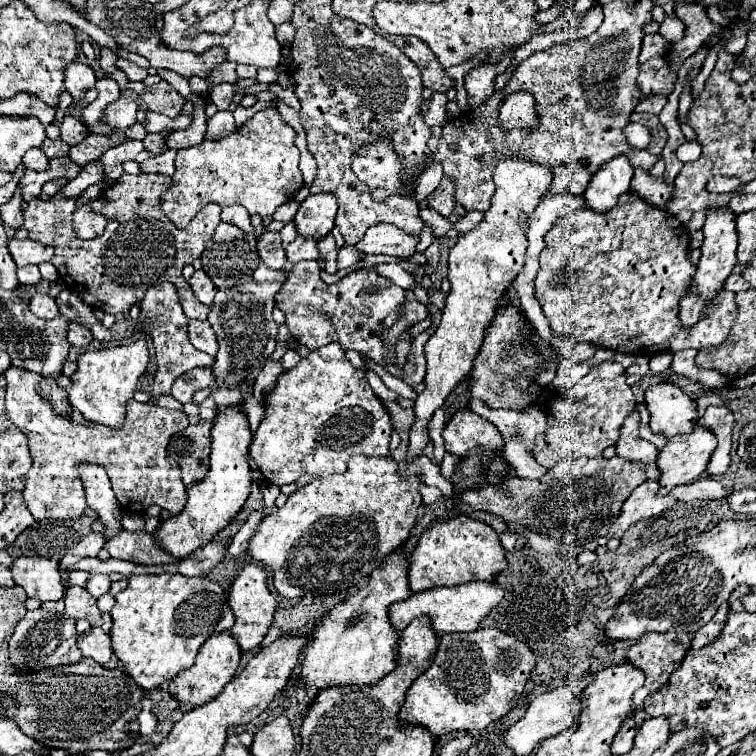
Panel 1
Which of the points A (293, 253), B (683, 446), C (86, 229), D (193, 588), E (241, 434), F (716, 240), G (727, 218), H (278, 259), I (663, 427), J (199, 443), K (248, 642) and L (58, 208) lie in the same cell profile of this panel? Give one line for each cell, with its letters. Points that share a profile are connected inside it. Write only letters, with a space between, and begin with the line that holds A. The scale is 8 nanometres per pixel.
A
B
C
D
E
F G
H
I
J
K
L

